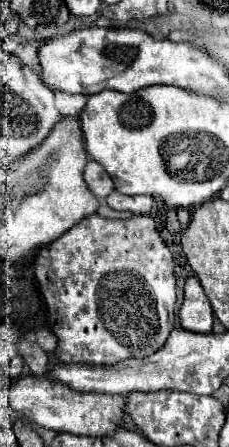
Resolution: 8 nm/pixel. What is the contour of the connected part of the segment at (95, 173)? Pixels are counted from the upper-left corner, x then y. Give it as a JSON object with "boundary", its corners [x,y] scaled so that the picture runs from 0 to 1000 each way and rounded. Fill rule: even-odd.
{"boundary":[[[389,360],[371,369],[371,391],[362,391],[380,418],[397,423],[397,432],[415,432],[415,441],[432,450],[450,450],[502,418],[493,418],[493,405],[485,396],[467,391],[467,383],[450,383],[450,374],[415,360]]]}

